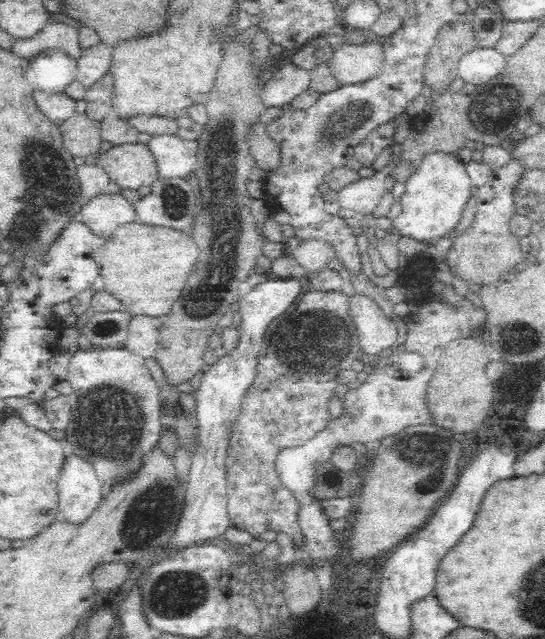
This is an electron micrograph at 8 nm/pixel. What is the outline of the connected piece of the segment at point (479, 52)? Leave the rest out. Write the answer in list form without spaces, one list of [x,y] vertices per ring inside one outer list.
[[[475,47],[458,63],[458,76],[475,86],[489,81],[506,68],[506,56],[493,47]]]

